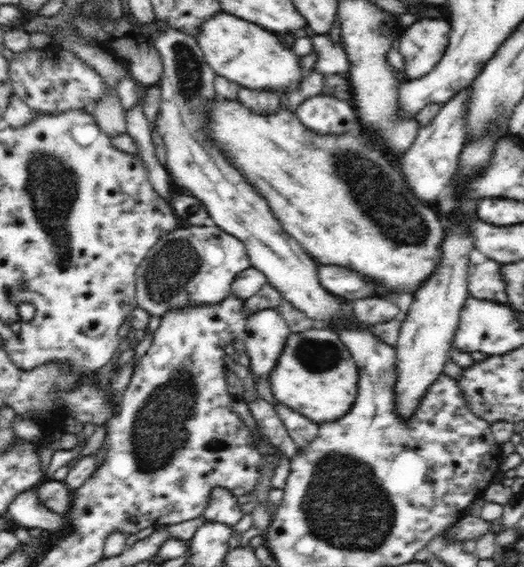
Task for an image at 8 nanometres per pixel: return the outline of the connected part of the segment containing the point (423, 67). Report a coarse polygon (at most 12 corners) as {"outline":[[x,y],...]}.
{"outline":[[418,18],[396,47],[407,81],[441,62],[450,33],[445,18]]}

